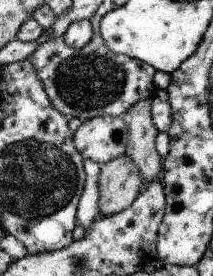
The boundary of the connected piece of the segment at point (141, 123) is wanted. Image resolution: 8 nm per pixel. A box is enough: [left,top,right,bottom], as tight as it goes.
[123,99,161,190]

